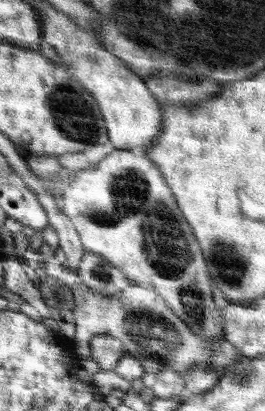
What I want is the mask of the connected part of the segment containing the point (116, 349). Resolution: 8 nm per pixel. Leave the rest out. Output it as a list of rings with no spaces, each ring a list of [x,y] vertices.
[[[102,334],[92,339],[87,345],[84,358],[96,363],[99,368],[113,370],[117,362],[125,355],[125,348],[114,336]]]

